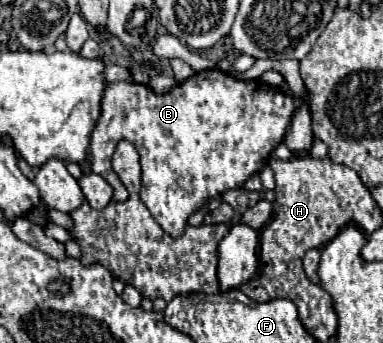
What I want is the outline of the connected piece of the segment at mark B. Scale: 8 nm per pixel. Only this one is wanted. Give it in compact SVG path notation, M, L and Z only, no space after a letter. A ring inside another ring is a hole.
M217 68L197 72L163 94L155 92L147 84L109 82L105 86L105 94L101 100L101 116L91 134L89 144L91 170L111 184L113 202L127 200L129 192L115 174L111 166L111 156L119 140L133 142L141 158L139 198L145 202L155 222L169 236L183 236L183 228L187 226L191 214L195 214L199 208L203 208L213 198L225 194L227 190L243 186L249 176L253 176L265 166L265 160L269 160L271 152L281 144L297 106L299 100L279 92L277 88L265 84L263 80L251 80L251 82L237 80Z

